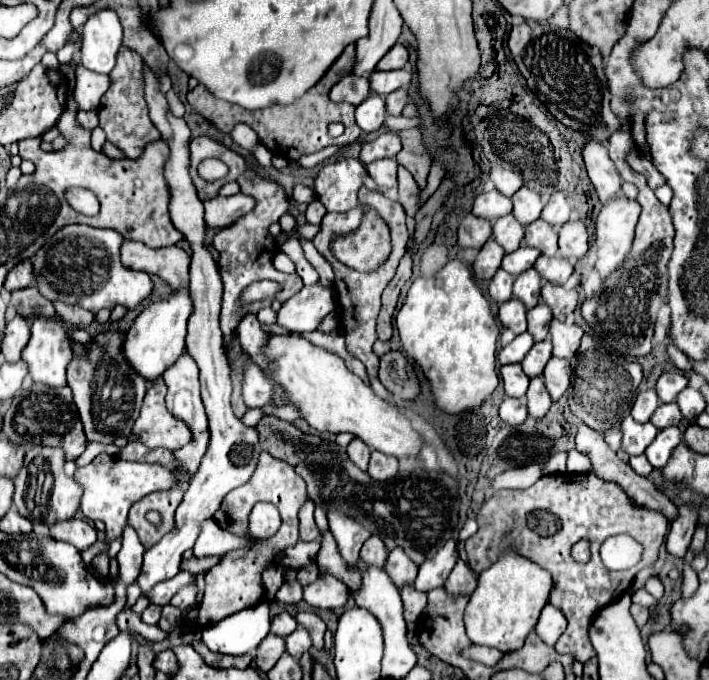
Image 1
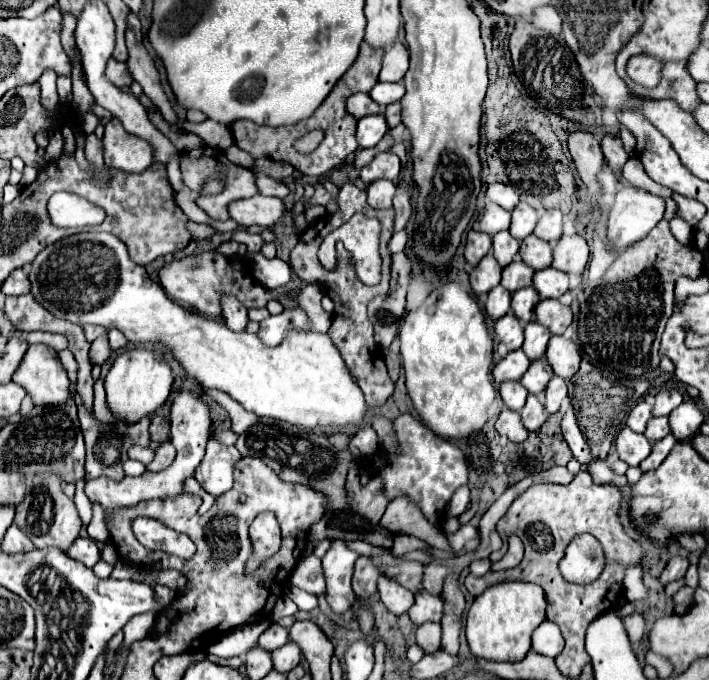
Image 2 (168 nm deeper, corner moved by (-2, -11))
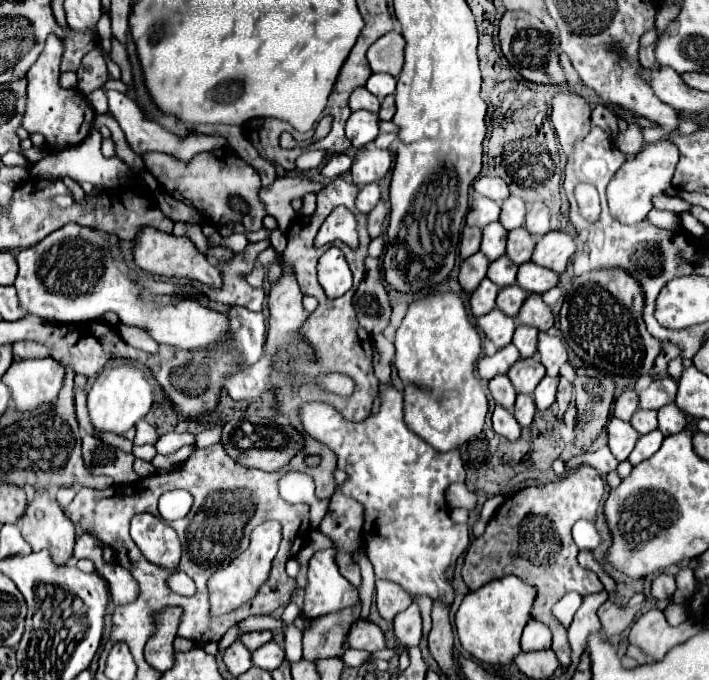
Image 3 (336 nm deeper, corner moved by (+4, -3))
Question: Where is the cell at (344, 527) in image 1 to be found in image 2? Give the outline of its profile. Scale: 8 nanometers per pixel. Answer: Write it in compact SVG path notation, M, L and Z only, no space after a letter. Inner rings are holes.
M334 540L322 558L322 572L326 578L326 602L334 614L344 614L356 602L350 580L358 554L342 540Z

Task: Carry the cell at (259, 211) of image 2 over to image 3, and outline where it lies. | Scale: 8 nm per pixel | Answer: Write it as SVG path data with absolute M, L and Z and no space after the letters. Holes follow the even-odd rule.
M276 178L274 184L266 186L260 190L258 198L266 210L268 216L274 216L278 220L278 228L282 232L286 232L296 216L296 212L290 206L292 198L302 198L308 192L318 192L322 188L322 184L310 182L310 180L302 180L302 178Z

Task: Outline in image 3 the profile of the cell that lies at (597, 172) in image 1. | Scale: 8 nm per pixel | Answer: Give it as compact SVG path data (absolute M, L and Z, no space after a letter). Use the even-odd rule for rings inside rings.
M558 92L554 96L550 118L558 140L566 150L570 150L590 132L590 110L590 104L572 92Z

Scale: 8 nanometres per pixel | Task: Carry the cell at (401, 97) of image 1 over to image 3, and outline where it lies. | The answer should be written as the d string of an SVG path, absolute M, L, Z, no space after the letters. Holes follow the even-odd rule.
M390 94L390 96L386 96L382 100L382 106L380 106L378 116L380 116L380 120L392 120L394 112L396 112L396 108L394 108L394 94Z

